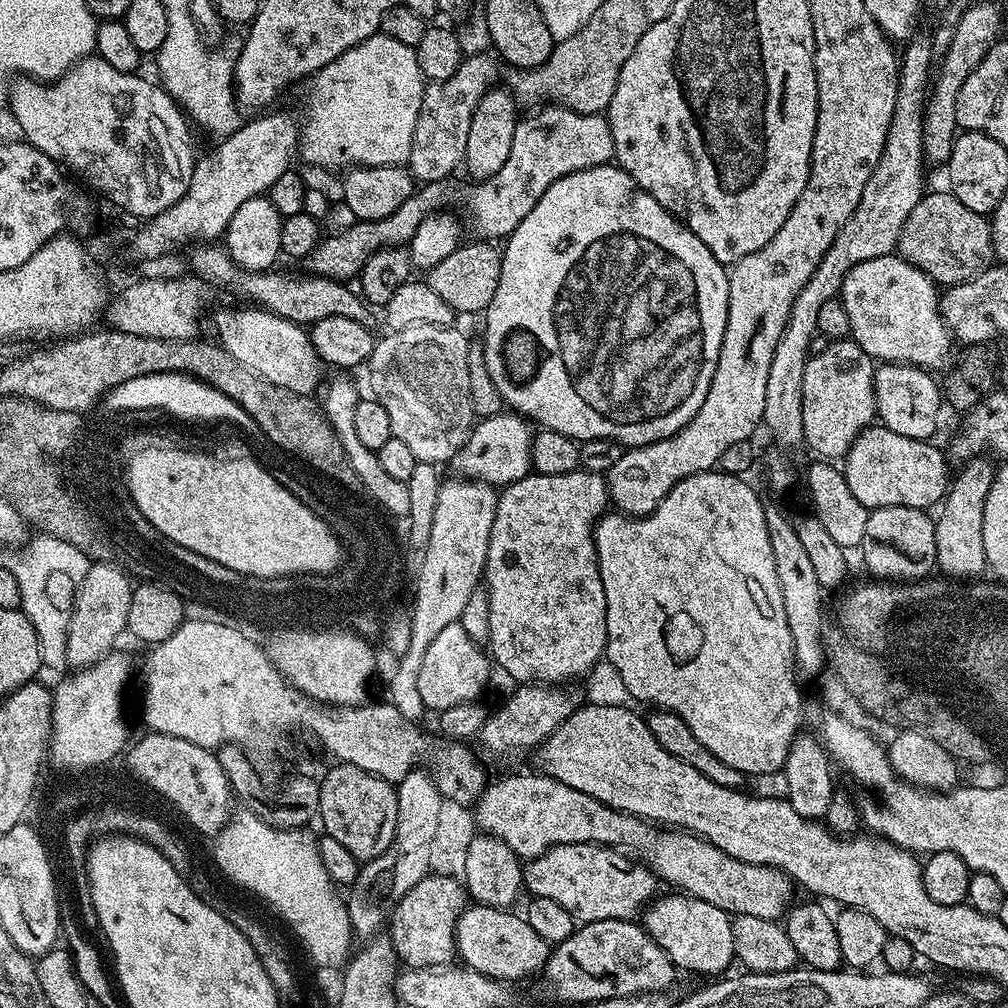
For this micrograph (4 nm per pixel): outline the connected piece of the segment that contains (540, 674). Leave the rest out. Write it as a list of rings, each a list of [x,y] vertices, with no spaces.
[[[577,470],[570,474],[529,474],[518,482],[507,485],[499,493],[494,514],[494,526],[490,530],[490,542],[486,550],[486,562],[482,584],[487,589],[490,608],[490,634],[487,647],[495,667],[500,668],[516,682],[535,682],[549,686],[564,686],[575,676],[584,676],[605,655],[608,646],[606,634],[606,590],[602,586],[600,567],[596,561],[594,525],[598,517],[609,507],[608,481],[599,472]]]

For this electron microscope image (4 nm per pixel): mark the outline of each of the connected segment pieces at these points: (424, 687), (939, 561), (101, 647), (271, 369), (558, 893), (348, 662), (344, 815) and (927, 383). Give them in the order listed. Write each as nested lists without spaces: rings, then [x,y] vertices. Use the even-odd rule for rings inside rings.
[[[457,622],[445,626],[427,647],[422,657],[422,670],[418,670],[418,694],[422,694],[425,709],[432,711],[433,708],[433,713],[439,714],[448,707],[479,701],[492,672],[494,664],[489,653],[468,637]]]
[[[977,454],[967,461],[968,464],[960,473],[955,473],[951,481],[948,495],[944,497],[939,505],[940,517],[935,517],[936,525],[936,568],[944,571],[948,578],[976,578],[980,571],[986,568],[986,550],[982,544],[982,514],[984,513],[984,499],[990,494],[990,486],[996,477],[996,468],[993,461],[987,455]]]
[[[89,563],[86,578],[82,578],[76,591],[76,601],[72,607],[72,617],[66,634],[66,658],[69,669],[89,668],[117,647],[116,639],[120,635],[123,637],[128,627],[133,587],[133,581],[121,565]]]
[[[244,306],[248,308],[228,308],[216,320],[216,336],[220,347],[230,354],[239,356],[252,368],[257,368],[268,376],[274,386],[282,386],[291,392],[312,394],[316,388],[316,371],[322,368],[320,356],[314,350],[311,335],[301,325],[290,322],[278,314],[268,312],[259,306]]]
[[[559,844],[523,865],[525,889],[532,896],[551,898],[580,924],[639,917],[657,895],[657,876],[643,862],[602,844]]]
[[[340,626],[290,627],[294,628],[278,629],[266,643],[266,651],[293,688],[329,706],[363,704],[369,699],[368,683],[376,672],[376,656],[365,637]]]
[[[333,763],[320,785],[319,823],[324,823],[323,835],[342,842],[350,854],[361,862],[378,858],[390,846],[394,838],[394,826],[398,822],[398,798],[389,781],[370,774],[353,764]]]
[[[881,363],[874,374],[874,394],[876,395],[876,411],[881,425],[894,434],[902,434],[915,440],[933,439],[936,423],[940,420],[940,404],[942,408],[942,388],[932,381],[931,371],[918,368],[914,364]]]

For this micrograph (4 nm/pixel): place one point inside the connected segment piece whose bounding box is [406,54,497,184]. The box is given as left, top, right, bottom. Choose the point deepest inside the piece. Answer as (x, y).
(439, 143)

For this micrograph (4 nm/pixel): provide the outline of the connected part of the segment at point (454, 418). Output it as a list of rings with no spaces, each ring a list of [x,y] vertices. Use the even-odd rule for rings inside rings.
[[[429,324],[406,326],[397,332],[389,331],[387,335],[373,343],[372,357],[366,361],[371,395],[379,404],[386,406],[392,435],[402,438],[402,442],[410,446],[416,461],[437,466],[447,465],[452,455],[467,442],[468,433],[474,427],[470,402],[470,370],[466,370],[469,337],[464,337],[456,326],[443,328]]]

